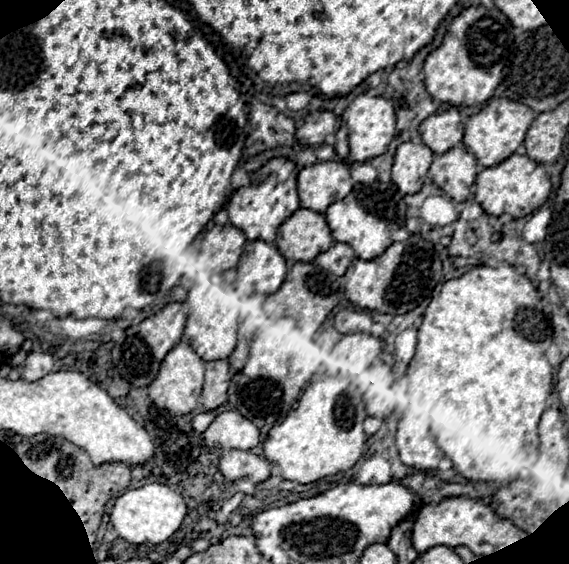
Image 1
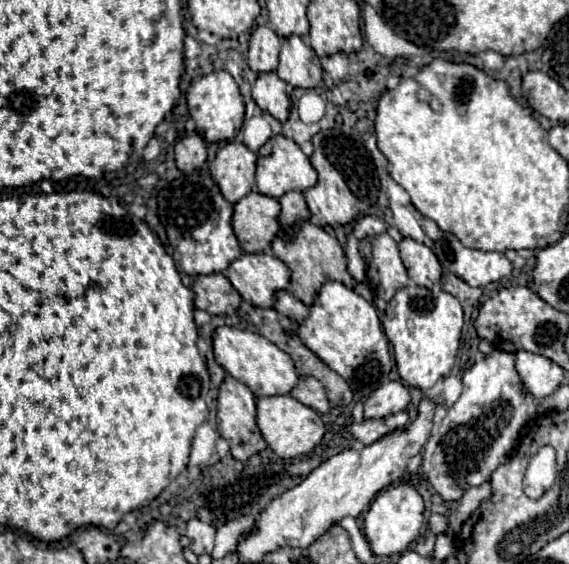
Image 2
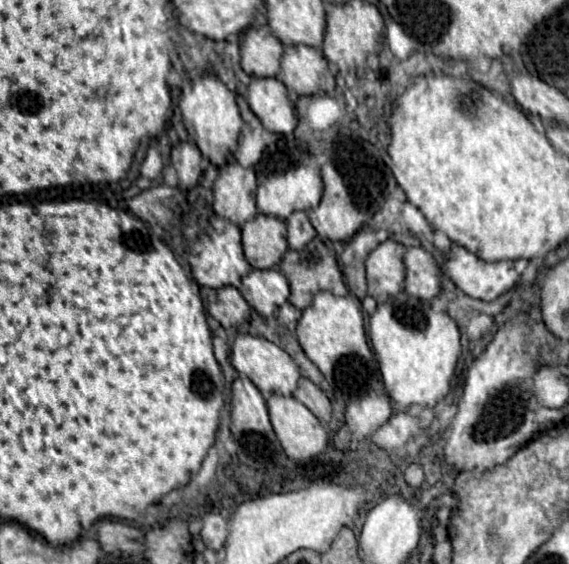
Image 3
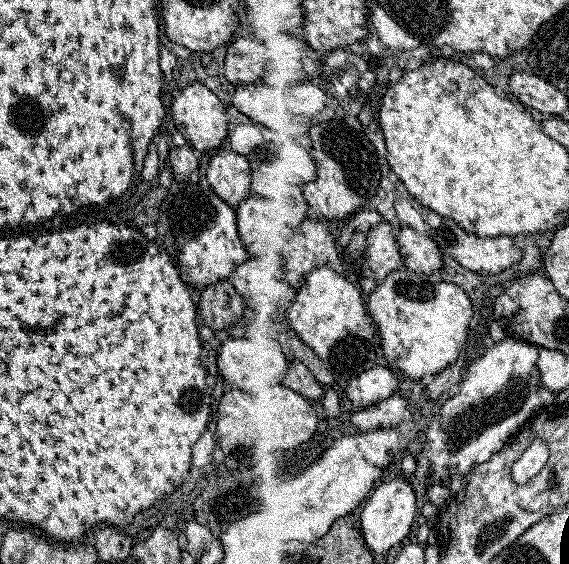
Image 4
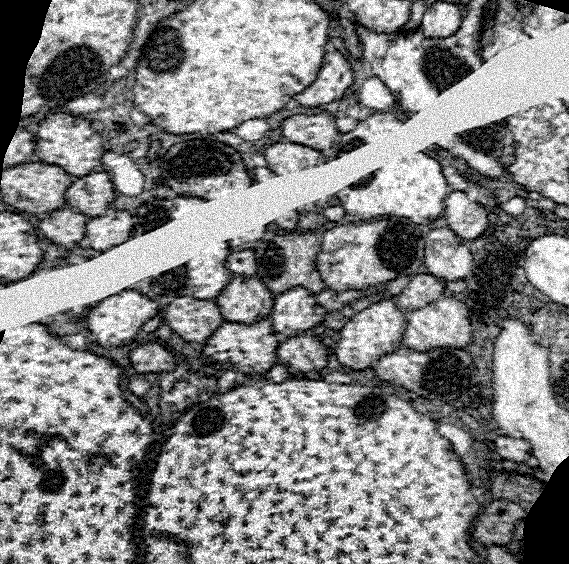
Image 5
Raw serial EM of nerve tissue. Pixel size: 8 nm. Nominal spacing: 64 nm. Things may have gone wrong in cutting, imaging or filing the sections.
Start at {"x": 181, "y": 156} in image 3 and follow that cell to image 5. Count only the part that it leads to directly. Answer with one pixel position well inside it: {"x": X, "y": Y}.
{"x": 148, "y": 358}

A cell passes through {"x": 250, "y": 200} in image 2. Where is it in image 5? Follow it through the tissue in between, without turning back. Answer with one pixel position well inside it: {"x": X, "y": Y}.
{"x": 243, "y": 300}

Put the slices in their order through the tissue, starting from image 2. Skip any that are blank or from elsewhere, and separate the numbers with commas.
2, 4, 3, 1, 5

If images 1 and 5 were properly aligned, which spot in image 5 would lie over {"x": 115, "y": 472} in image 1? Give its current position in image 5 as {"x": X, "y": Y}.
{"x": 546, "y": 322}

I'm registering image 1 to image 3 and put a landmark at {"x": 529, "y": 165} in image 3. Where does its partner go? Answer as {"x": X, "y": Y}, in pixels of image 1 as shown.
{"x": 512, "y": 406}

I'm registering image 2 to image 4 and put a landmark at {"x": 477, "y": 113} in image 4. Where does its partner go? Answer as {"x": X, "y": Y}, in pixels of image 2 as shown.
{"x": 483, "y": 123}

